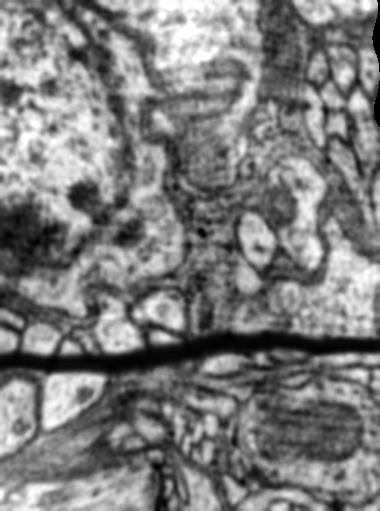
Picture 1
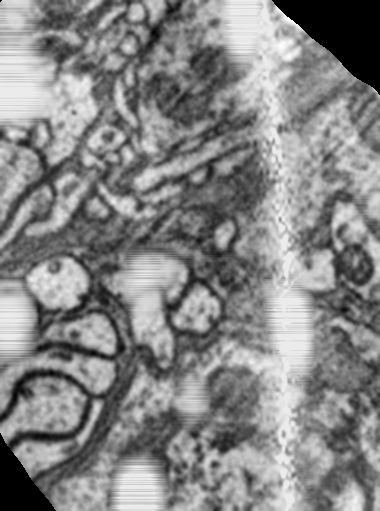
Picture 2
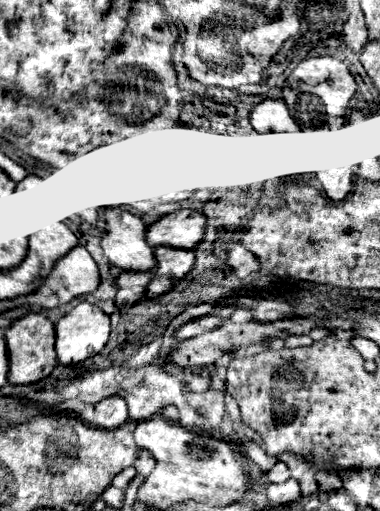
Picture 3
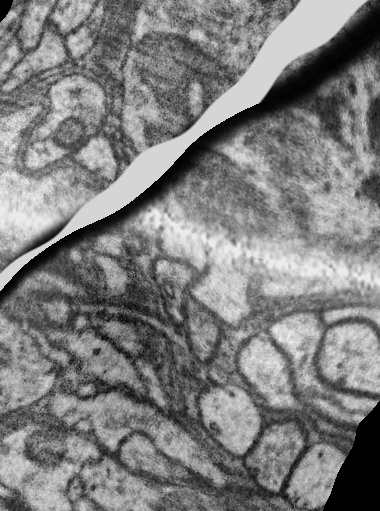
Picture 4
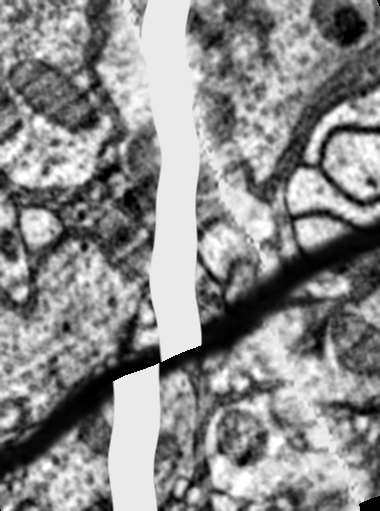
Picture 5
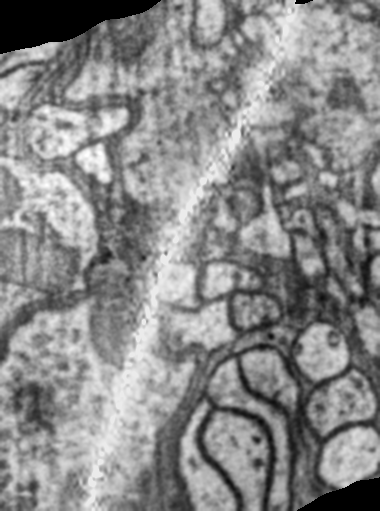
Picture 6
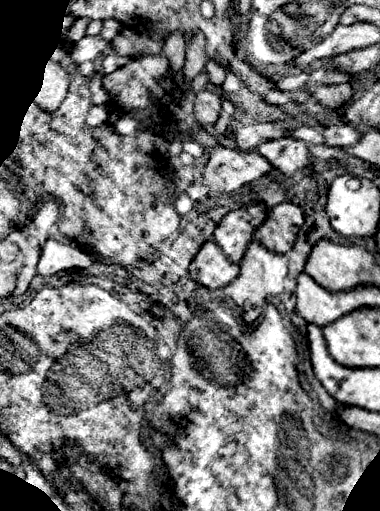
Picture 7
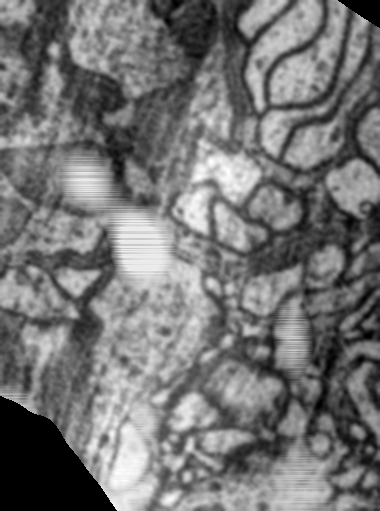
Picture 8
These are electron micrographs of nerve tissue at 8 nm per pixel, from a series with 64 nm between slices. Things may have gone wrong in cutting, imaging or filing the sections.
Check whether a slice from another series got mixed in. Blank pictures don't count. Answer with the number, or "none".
none

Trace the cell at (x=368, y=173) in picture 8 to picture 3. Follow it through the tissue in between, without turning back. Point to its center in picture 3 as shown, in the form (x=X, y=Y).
(x=85, y=331)

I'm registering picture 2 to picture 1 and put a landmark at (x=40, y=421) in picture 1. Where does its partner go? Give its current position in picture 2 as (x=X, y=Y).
(x=28, y=282)

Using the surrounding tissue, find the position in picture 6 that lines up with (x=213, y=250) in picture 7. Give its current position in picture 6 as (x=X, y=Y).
(x=188, y=277)

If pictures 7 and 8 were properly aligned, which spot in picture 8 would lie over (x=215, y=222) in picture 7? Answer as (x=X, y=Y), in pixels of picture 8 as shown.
(x=226, y=254)

